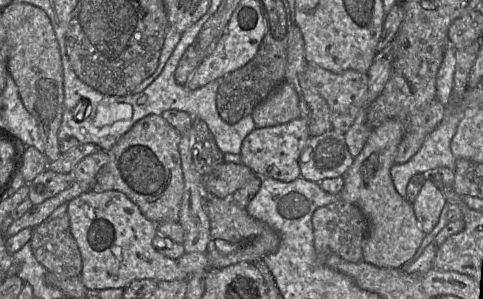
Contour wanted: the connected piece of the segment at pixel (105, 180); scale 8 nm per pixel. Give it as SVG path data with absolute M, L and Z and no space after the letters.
M149 114L141 118L107 151L108 160L101 168L92 190L120 191L134 202L149 220L178 222L184 192L184 177L179 152L180 140L181 133L170 125L161 114Z

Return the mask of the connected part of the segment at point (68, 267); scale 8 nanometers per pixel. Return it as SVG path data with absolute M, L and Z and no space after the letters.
M67 213L34 227L30 245L35 258L47 271L62 277L80 276L82 257L71 234Z

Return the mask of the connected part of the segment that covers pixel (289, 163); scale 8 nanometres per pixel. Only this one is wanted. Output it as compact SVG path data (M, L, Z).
M299 117L285 124L253 129L243 140L240 157L243 164L261 178L292 182L301 176L299 158L311 134L305 119Z

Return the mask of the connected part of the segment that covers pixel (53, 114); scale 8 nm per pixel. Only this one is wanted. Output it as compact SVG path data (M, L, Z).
M11 2L2 9L7 36L7 68L21 101L36 120L45 156L53 162L60 156L58 130L63 115L63 69L58 41L47 14L28 3Z

